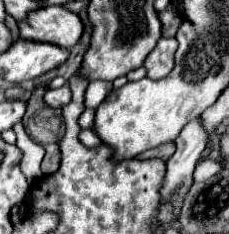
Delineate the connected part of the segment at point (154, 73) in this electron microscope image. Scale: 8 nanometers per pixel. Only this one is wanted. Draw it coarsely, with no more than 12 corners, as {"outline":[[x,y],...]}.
{"outline":[[160,38],[144,60],[152,80],[166,78],[174,68],[176,38]]}

